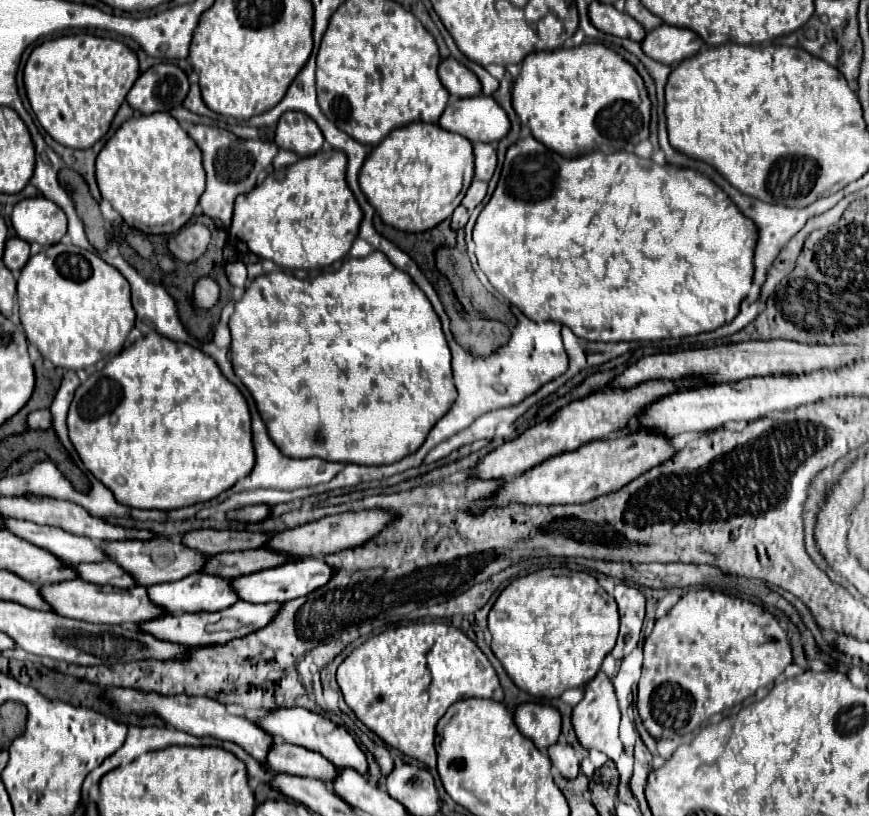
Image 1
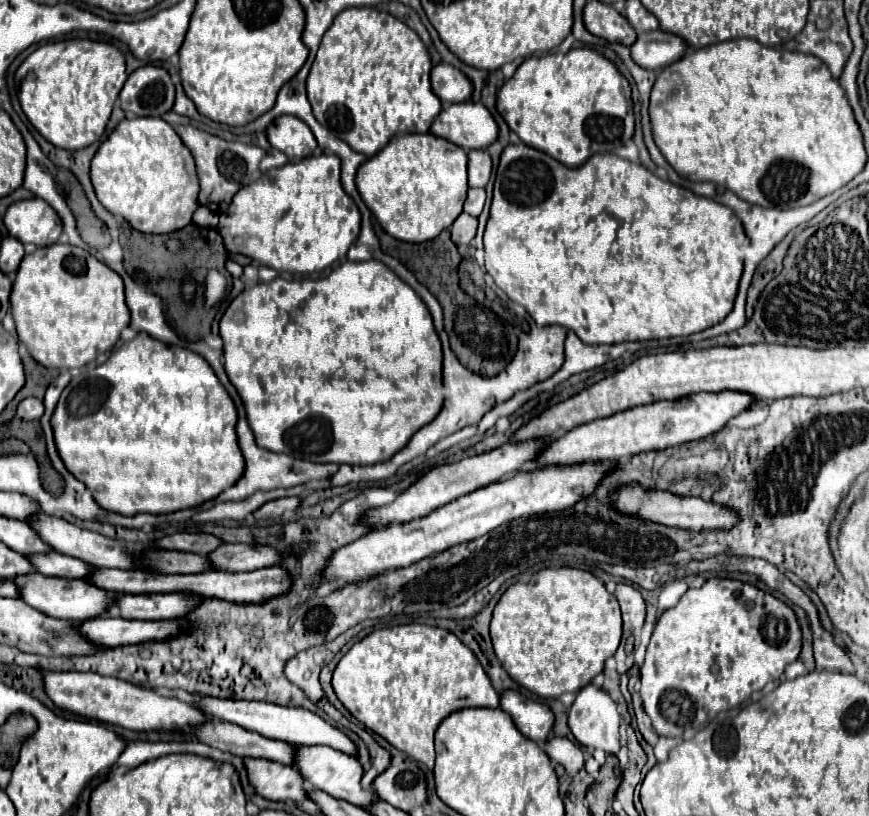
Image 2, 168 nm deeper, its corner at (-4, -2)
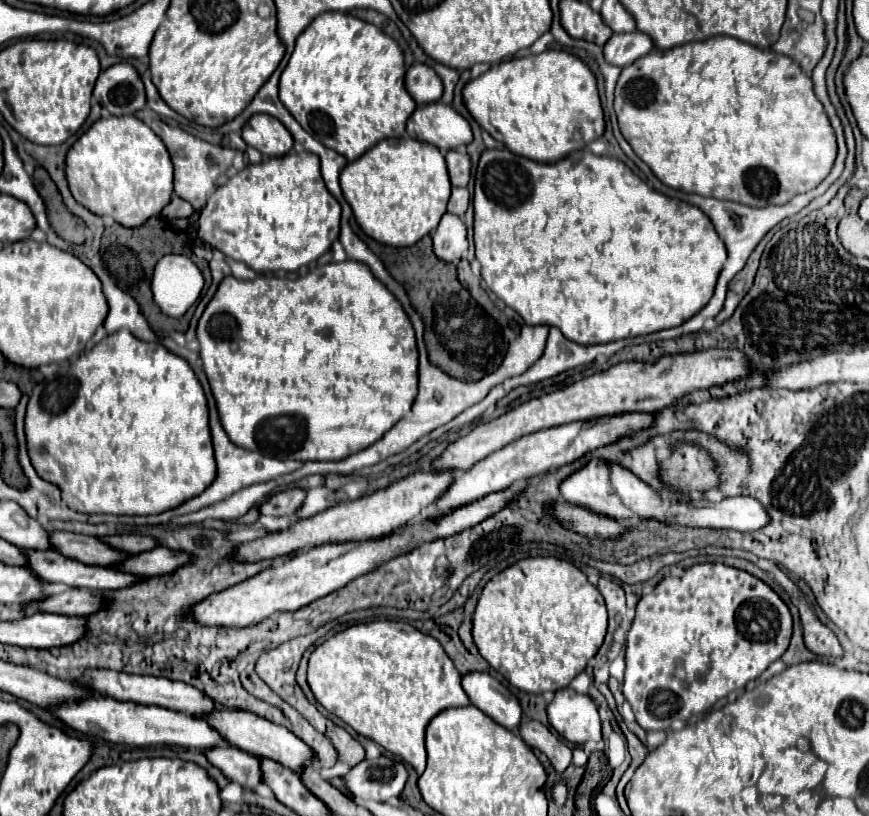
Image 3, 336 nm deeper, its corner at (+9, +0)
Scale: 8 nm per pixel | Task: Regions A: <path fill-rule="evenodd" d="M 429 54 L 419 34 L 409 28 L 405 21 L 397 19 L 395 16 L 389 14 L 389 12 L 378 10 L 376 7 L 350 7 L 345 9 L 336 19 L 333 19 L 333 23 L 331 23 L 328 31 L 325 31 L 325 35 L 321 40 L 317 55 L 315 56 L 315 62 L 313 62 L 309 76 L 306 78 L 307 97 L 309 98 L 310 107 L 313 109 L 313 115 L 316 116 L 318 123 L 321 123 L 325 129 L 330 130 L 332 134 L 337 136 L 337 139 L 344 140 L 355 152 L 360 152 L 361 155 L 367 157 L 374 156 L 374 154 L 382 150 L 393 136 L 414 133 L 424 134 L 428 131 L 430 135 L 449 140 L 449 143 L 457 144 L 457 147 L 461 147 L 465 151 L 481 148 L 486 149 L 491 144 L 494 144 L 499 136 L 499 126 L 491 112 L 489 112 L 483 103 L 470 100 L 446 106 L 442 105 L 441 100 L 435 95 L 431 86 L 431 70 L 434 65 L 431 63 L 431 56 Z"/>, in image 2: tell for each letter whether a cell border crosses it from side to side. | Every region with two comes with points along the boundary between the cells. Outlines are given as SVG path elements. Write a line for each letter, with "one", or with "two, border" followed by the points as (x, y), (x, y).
A: two, border (443, 106), (433, 118), (429, 130)

